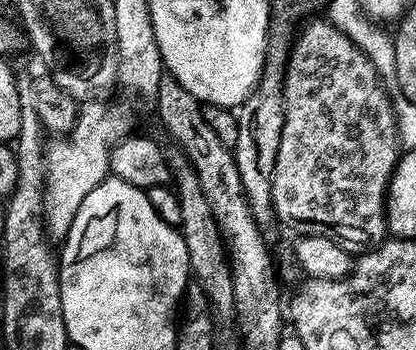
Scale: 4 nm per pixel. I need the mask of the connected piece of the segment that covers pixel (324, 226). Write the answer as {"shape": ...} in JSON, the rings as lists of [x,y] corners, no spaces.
{"shape":[[[309,19],[301,30],[296,30],[292,45],[289,46],[289,62],[285,68],[285,118],[283,119],[283,135],[279,139],[279,155],[275,155],[275,175],[273,176],[273,186],[271,187],[271,195],[273,196],[273,212],[276,218],[286,221],[289,225],[306,225],[308,232],[315,236],[327,236],[335,242],[344,243],[346,246],[351,245],[365,245],[361,247],[376,247],[386,240],[387,226],[385,224],[385,195],[389,191],[389,181],[393,177],[393,172],[399,160],[399,134],[397,132],[397,112],[393,109],[393,97],[384,89],[383,79],[377,73],[377,69],[371,63],[369,56],[363,52],[357,44],[352,41],[343,31],[339,31],[339,27],[335,27],[328,19],[321,19],[321,21],[313,21],[317,19]]]}

